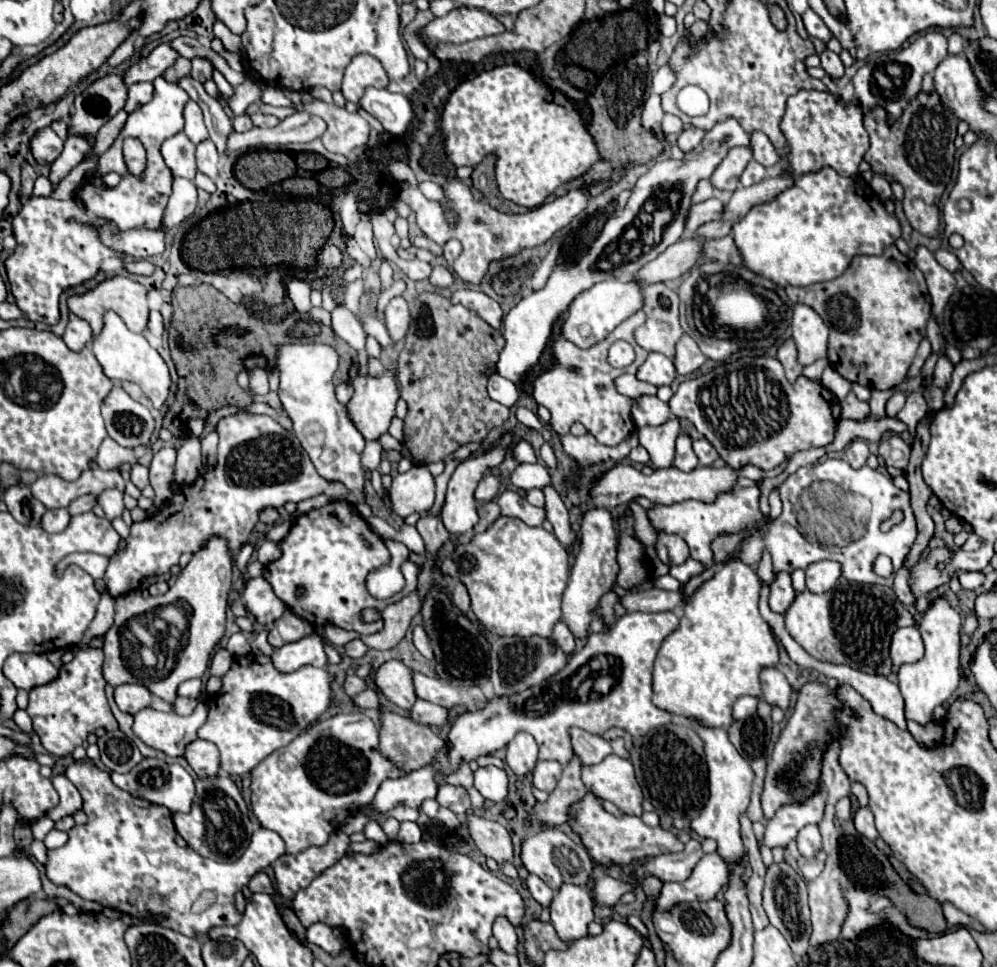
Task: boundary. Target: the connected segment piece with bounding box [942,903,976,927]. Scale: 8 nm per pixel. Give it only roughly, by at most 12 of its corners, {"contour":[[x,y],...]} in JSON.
{"contour":[[942,903],[944,917],[950,925],[976,927],[976,921],[956,909]]}

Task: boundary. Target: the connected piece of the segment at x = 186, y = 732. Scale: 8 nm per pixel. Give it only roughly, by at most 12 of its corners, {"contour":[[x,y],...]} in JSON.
{"contour":[[206,707],[192,715],[142,709],[134,733],[150,747],[184,755],[206,721]]}

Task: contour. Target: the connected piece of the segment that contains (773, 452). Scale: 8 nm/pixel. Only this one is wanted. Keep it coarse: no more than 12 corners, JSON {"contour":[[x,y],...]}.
{"contour":[[776,357],[718,363],[668,405],[734,469],[828,447],[838,399]]}

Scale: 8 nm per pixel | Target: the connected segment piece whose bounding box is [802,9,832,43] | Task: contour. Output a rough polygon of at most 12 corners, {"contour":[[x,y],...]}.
{"contour":[[808,9],[802,21],[808,35],[824,43],[832,37],[824,21]]}

